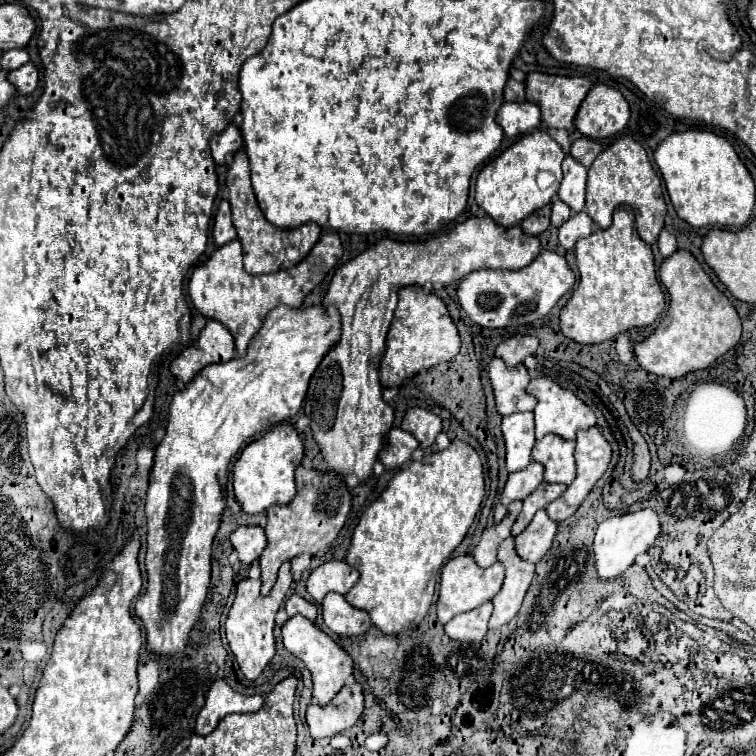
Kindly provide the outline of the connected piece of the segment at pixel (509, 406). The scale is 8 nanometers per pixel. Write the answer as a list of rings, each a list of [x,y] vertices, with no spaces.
[[[492,358],[488,366],[488,376],[494,388],[496,408],[502,416],[534,410],[536,398],[526,392],[530,376],[524,364],[508,368],[502,358]]]

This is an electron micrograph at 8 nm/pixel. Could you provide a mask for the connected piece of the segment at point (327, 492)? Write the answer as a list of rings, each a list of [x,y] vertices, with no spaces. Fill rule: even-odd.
[[[296,470],[296,498],[286,506],[270,506],[268,512],[268,524],[266,524],[266,536],[268,546],[260,556],[260,568],[262,568],[262,596],[266,596],[274,582],[278,568],[300,554],[318,556],[318,552],[338,538],[348,512],[350,512],[350,492],[344,484],[344,480],[336,474],[328,472],[316,472],[316,470]],[[318,484],[318,502],[316,502],[316,486]]]

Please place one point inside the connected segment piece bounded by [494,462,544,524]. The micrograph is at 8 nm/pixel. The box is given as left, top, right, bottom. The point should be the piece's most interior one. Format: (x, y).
(521, 484)

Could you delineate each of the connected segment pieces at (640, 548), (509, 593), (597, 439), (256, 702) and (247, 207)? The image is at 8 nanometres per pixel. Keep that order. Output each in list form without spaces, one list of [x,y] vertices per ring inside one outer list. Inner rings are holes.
[[[644,508],[640,512],[620,514],[620,516],[612,516],[612,518],[604,520],[596,528],[596,536],[594,536],[594,554],[596,554],[598,576],[604,580],[620,576],[626,568],[630,568],[634,564],[638,554],[648,552],[648,548],[656,542],[660,532],[662,532],[662,526],[660,526],[658,514],[652,508]]]
[[[508,536],[498,550],[498,562],[504,562],[506,578],[504,578],[502,590],[492,600],[494,612],[490,618],[490,628],[500,628],[518,614],[524,602],[524,596],[532,584],[532,578],[536,574],[536,566],[518,556],[516,544],[512,538],[514,536]]]
[[[592,426],[584,432],[578,432],[578,438],[576,438],[576,452],[574,452],[574,458],[576,458],[576,464],[578,464],[578,472],[576,472],[576,480],[568,486],[568,490],[556,498],[554,502],[548,504],[548,516],[552,516],[552,520],[558,520],[558,522],[564,522],[568,518],[574,516],[574,512],[578,510],[578,506],[584,502],[584,498],[590,494],[590,490],[596,486],[596,482],[604,476],[604,472],[608,470],[608,464],[612,460],[612,446],[608,444],[608,440],[604,438],[604,434]]]
[[[216,680],[206,696],[206,704],[200,710],[198,718],[196,718],[196,734],[206,736],[208,732],[212,732],[218,722],[226,716],[226,714],[250,714],[250,712],[258,712],[264,706],[264,698],[262,696],[242,696],[238,692],[234,692],[224,680]]]
[[[240,148],[234,154],[234,160],[228,168],[228,190],[230,190],[230,204],[232,204],[232,220],[236,224],[238,230],[238,238],[242,242],[244,248],[244,270],[248,270],[248,274],[270,274],[270,272],[278,272],[278,270],[288,270],[292,266],[296,266],[300,260],[306,258],[306,254],[312,250],[312,246],[318,242],[322,228],[314,222],[302,224],[298,228],[278,228],[272,222],[266,220],[264,212],[260,210],[254,190],[250,186],[250,168],[248,168],[248,156],[244,152],[244,148]],[[288,246],[296,246],[300,250],[300,258],[296,260],[288,260],[286,258],[286,248]]]

